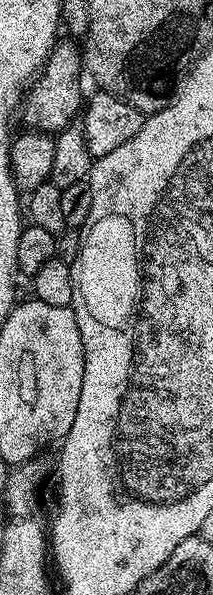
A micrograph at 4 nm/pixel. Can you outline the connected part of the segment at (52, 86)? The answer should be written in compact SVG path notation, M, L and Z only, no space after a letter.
M59 41L42 67L40 76L34 79L25 95L24 109L20 114L20 118L27 122L25 125L31 130L43 132L57 132L71 125L84 106L82 74L84 78L84 58L79 47L77 50L70 42Z

